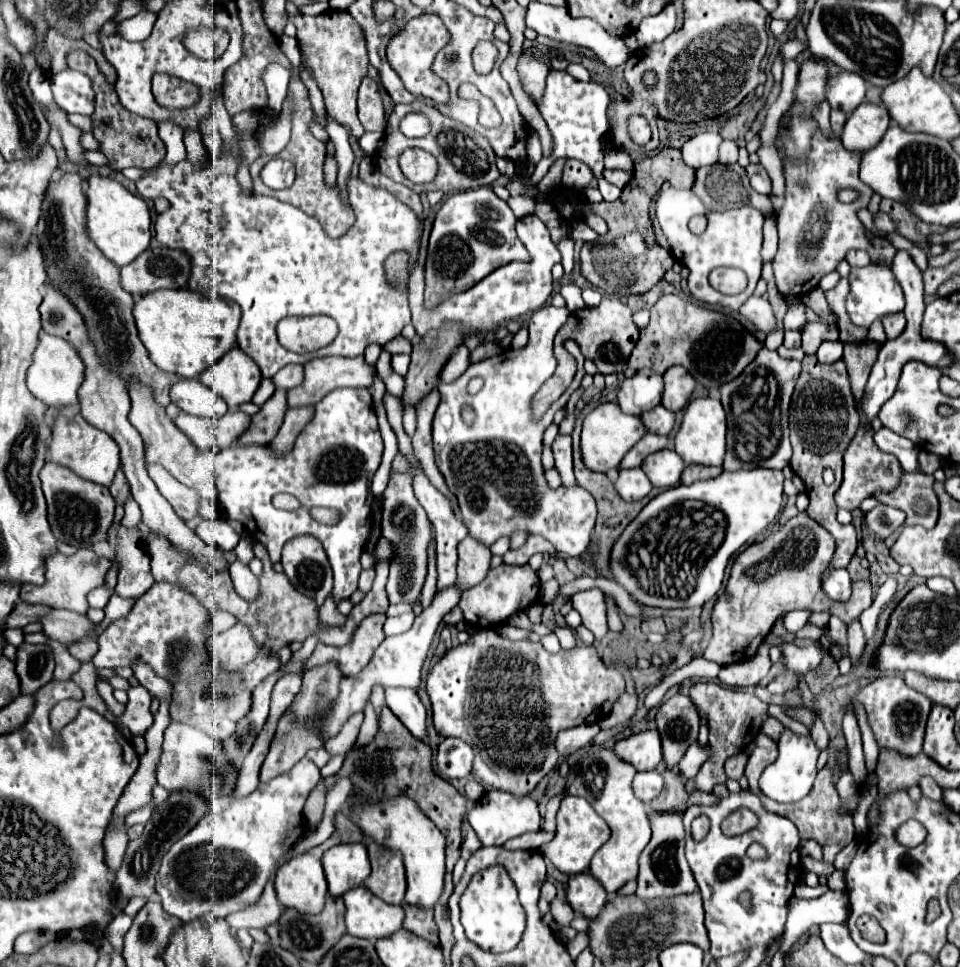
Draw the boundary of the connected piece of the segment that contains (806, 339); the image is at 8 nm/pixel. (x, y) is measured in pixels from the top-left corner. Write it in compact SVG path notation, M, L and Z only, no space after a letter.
M806 324L802 330L802 350L806 354L814 354L824 340L838 340L838 326L820 326L820 324Z

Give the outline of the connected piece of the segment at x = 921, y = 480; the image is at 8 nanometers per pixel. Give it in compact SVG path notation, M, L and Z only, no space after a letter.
M904 472L900 478L898 488L892 492L874 492L872 498L876 498L882 504L892 504L908 514L908 526L924 526L934 528L938 520L938 498L932 490L934 478L932 476L920 476L916 472Z

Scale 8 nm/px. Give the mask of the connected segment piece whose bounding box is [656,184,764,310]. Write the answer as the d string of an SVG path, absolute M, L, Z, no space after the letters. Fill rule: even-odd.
M666 184L658 192L658 198L656 198L656 218L660 222L662 234L666 238L666 244L670 248L672 256L680 264L690 268L688 288L696 300L712 304L712 306L718 304L718 306L730 308L730 310L738 310L748 300L748 296L752 296L756 282L760 278L760 272L762 272L760 250L762 250L764 216L758 210L744 206L744 208L734 208L734 210L726 210L726 212L712 212L712 210L706 210L706 206L698 200L698 196L692 190L674 188L674 186ZM696 212L704 212L708 218L708 228L700 236L696 236L688 230L688 222L692 216L696 216ZM716 266L732 266L732 268L744 270L748 276L748 288L738 296L722 296L720 292L716 292L708 284L708 274Z

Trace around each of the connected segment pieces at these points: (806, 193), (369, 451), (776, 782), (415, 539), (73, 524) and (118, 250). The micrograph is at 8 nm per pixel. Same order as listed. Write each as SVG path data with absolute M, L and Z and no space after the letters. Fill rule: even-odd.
M816 128L812 136L812 150L804 162L794 162L792 158L784 158L784 178L786 192L784 204L778 210L778 252L774 256L774 278L780 294L808 294L818 286L820 278L836 268L848 250L864 250L868 252L876 264L886 264L886 252L890 248L874 248L872 236L866 232L862 222L858 220L858 210L866 208L870 196L874 194L870 186L866 186L858 178L860 152L850 152L842 146L840 136L826 136L820 128ZM796 180L804 180L808 184L806 190L796 188ZM840 188L854 188L862 192L862 202L844 206L838 204L836 194Z
M338 388L332 390L332 394L324 396L314 410L314 418L308 422L308 426L300 432L296 438L294 450L286 454L282 460L274 460L272 452L268 446L230 446L226 450L220 450L216 460L214 460L214 476L216 476L216 486L220 490L220 506L224 508L228 518L234 518L244 524L248 534L256 540L262 542L270 554L272 562L280 560L282 546L300 536L300 534L310 534L318 538L328 554L332 572L334 572L334 588L332 588L332 598L338 604L340 600L350 598L350 594L356 590L356 582L360 576L360 554L362 548L370 536L370 526L372 526L371 506L373 496L370 492L370 482L380 466L382 460L382 436L378 430L376 414L372 408L372 396L368 388ZM280 492L292 494L298 498L300 508L298 510L280 510L272 504L272 498ZM322 506L322 508L334 508L340 512L340 520L332 526L320 524L310 516L310 508Z
M784 728L784 732L778 738L778 746L780 746L780 754L776 762L766 766L766 770L760 776L760 790L776 802L798 802L812 790L812 784L818 774L816 760L820 748L814 744L812 736L800 736L790 728Z
M410 470L390 472L390 480L384 490L382 502L382 536L396 546L396 558L390 564L390 576L386 584L388 602L390 604L412 602L420 596L426 578L426 546L432 538L432 524L428 522L422 506L416 502Z
M46 462L40 470L42 490L48 502L48 522L58 540L72 546L92 546L106 538L110 522L114 518L114 498L108 488L82 480L68 468Z
M92 174L88 178L86 198L86 232L104 252L104 256L110 258L116 266L130 264L150 246L150 210L142 198L130 194L114 178L100 174Z

